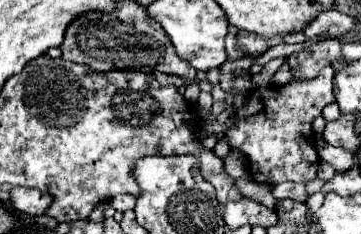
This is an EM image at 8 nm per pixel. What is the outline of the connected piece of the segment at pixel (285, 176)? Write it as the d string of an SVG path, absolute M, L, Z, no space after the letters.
M325 66L319 76L307 80L295 80L285 86L257 88L235 112L233 126L225 132L229 148L239 150L249 162L249 174L257 182L279 184L279 182L307 182L317 176L319 156L311 124L325 104L335 102L333 98L333 66Z

